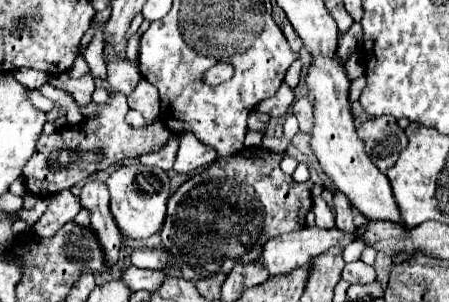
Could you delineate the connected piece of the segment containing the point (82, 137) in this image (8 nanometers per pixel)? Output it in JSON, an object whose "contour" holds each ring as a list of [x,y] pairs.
{"contour":[[[114,91],[110,101],[104,105],[102,113],[82,121],[80,125],[66,125],[56,129],[52,135],[42,135],[36,143],[34,155],[28,159],[24,167],[26,189],[38,197],[50,197],[62,189],[70,189],[72,185],[88,179],[90,175],[106,169],[114,161],[140,157],[146,153],[160,151],[174,133],[166,129],[162,121],[147,124],[136,129],[126,123],[128,113],[127,97]]]}

